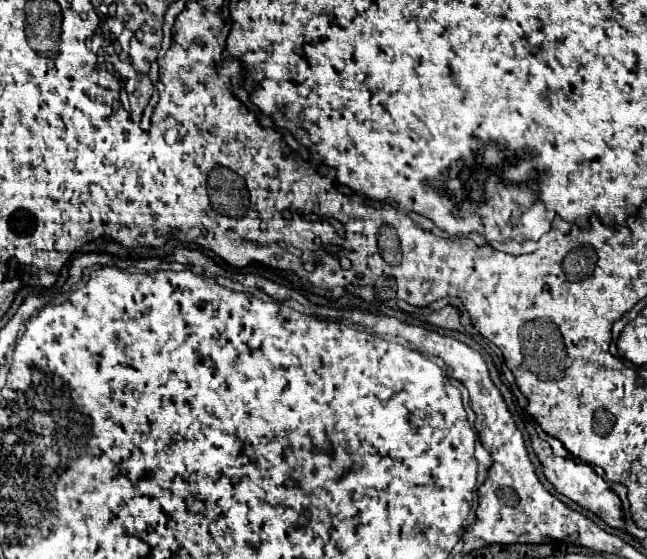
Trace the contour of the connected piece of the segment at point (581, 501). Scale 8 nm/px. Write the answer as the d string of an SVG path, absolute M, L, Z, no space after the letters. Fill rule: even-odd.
M531 428L531 444L533 444L533 450L543 466L543 474L545 478L555 486L555 490L563 496L567 496L569 500L573 500L575 504L579 504L581 508L593 512L595 516L599 516L605 524L609 524L611 528L617 528L617 530L625 530L625 516L623 516L623 504L619 500L619 496L609 488L609 484L599 478L595 474L595 470L583 462L571 462L567 458L557 458L553 454L553 450L549 448L549 444L545 444L543 440L539 440L539 436L535 434L535 430Z

